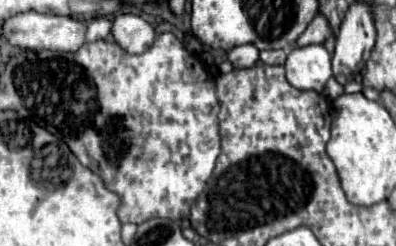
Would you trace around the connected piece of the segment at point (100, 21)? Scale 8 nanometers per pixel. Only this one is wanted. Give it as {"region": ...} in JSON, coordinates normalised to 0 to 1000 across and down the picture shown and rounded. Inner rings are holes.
{"region":[[[242,69],[232,85],[217,93],[222,126],[217,126],[217,167],[232,175],[232,167],[247,167],[247,159],[268,159],[278,142],[278,110],[283,110],[283,85],[273,69]]]}

